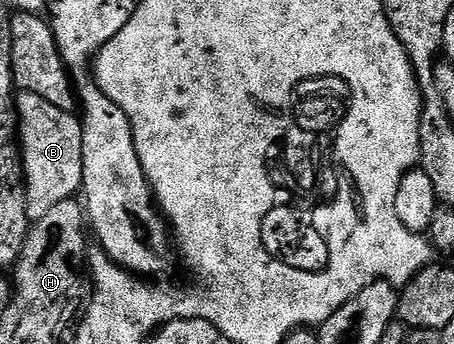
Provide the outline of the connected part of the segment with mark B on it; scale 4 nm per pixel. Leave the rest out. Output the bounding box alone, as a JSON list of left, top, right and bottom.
[16,92,83,223]

